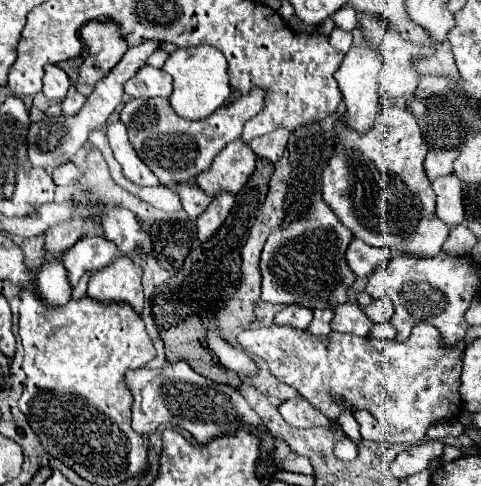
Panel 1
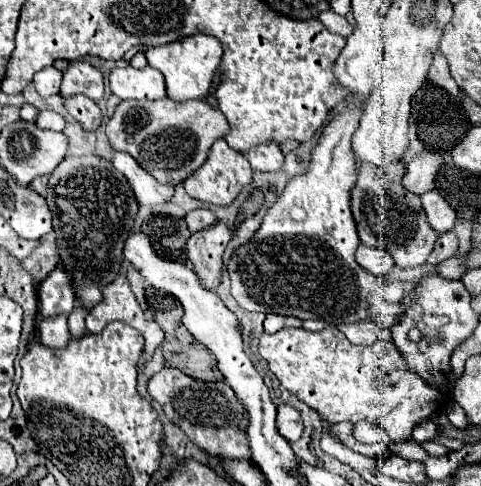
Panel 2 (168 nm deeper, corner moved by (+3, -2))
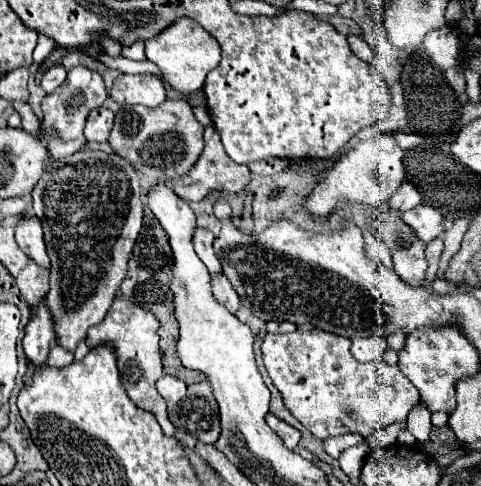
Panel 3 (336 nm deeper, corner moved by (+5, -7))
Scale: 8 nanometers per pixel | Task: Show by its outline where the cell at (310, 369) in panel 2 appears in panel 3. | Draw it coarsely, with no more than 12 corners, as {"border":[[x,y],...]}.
{"border":[[321,329],[267,333],[285,407],[315,437],[371,437],[419,403]]}

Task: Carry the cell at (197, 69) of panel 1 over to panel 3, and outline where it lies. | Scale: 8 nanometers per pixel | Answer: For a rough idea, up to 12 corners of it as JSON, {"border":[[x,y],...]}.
{"border":[[191,17],[147,39],[167,83],[199,91],[221,61],[219,43]]}

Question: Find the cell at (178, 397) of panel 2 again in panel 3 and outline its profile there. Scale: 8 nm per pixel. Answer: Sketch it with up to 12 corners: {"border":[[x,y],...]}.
{"border":[[157,381],[169,421],[203,443],[221,431],[207,381]]}

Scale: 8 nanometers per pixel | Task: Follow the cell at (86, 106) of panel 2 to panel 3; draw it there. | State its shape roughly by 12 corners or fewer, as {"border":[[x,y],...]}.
{"border":[[97,107],[85,125],[87,141],[107,141],[115,113]]}

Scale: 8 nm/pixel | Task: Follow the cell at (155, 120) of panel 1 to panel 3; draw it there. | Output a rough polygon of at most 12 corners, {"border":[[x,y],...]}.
{"border":[[185,101],[121,107],[109,143],[147,179],[185,175],[203,125]]}

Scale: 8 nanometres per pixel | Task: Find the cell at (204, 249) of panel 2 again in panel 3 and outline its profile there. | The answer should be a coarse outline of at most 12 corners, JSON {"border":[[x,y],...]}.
{"border":[[223,275],[213,279],[213,295],[235,315],[241,299]]}

